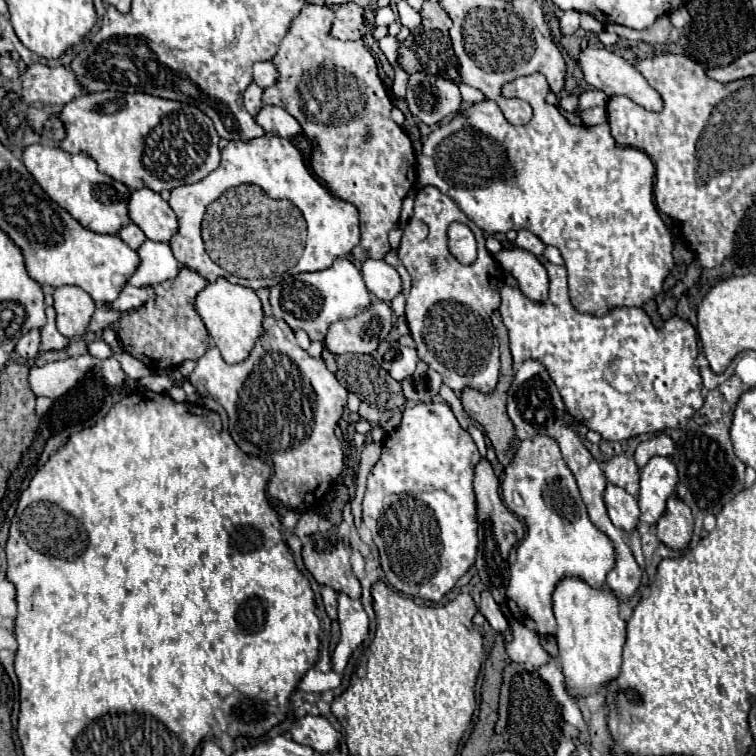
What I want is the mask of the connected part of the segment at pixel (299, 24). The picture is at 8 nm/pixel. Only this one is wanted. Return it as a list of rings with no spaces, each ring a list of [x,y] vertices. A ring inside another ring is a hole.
[[[309,4],[301,10],[301,14],[293,20],[289,34],[283,38],[279,52],[273,58],[279,78],[273,86],[265,88],[263,104],[273,104],[273,106],[281,104],[281,108],[285,108],[301,124],[303,132],[307,134],[307,138],[313,142],[313,148],[315,148],[313,160],[311,160],[315,174],[321,180],[325,180],[325,184],[335,196],[357,206],[359,218],[361,218],[361,242],[353,248],[351,254],[361,262],[369,258],[381,260],[389,250],[387,232],[397,226],[401,202],[415,186],[415,180],[417,180],[415,152],[405,130],[391,120],[393,100],[389,98],[389,92],[385,90],[379,78],[379,70],[373,54],[367,50],[363,40],[343,42],[331,36],[333,18],[335,18],[335,12],[329,6]],[[361,82],[365,84],[367,100],[361,100]],[[335,112],[349,112],[349,122],[337,124],[337,118],[333,118]]]

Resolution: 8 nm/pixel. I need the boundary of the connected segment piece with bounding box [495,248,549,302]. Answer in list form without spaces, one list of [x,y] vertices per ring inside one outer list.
[[[513,248],[513,250],[501,250],[495,260],[499,266],[507,272],[511,272],[517,282],[519,290],[533,302],[545,302],[549,292],[549,278],[543,264],[527,250]]]

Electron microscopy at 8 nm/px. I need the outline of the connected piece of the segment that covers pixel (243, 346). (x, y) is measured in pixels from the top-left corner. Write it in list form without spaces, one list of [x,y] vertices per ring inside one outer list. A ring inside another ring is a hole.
[[[217,278],[197,294],[195,310],[203,318],[213,344],[221,350],[223,360],[229,364],[243,362],[251,354],[257,338],[263,334],[263,308],[259,296],[251,288],[231,284],[225,278]]]

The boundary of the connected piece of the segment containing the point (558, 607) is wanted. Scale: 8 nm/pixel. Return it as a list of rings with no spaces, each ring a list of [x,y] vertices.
[[[563,578],[553,592],[553,612],[557,620],[557,646],[561,672],[569,696],[601,692],[619,676],[621,652],[625,644],[625,622],[619,616],[619,600],[609,590],[595,590],[579,578]]]

